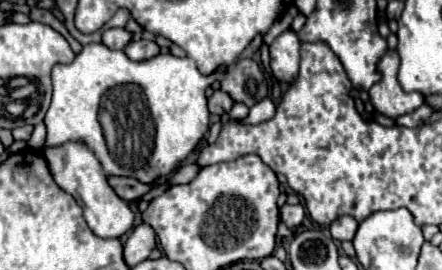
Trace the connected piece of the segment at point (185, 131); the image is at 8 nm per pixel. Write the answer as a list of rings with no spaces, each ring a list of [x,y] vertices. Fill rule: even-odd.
[[[104,43],[84,45],[76,59],[68,65],[56,65],[52,69],[52,85],[54,97],[50,109],[46,113],[46,145],[62,145],[66,141],[84,141],[94,155],[100,159],[106,175],[124,175],[134,177],[142,183],[152,183],[160,177],[168,177],[190,153],[196,143],[204,137],[208,129],[208,107],[206,107],[206,89],[228,73],[228,67],[222,65],[210,75],[198,71],[196,63],[190,57],[174,57],[174,55],[156,55],[146,61],[132,61],[124,51],[108,49]],[[100,115],[112,115],[112,127],[116,127],[114,141],[106,139],[106,131],[102,127]]]

